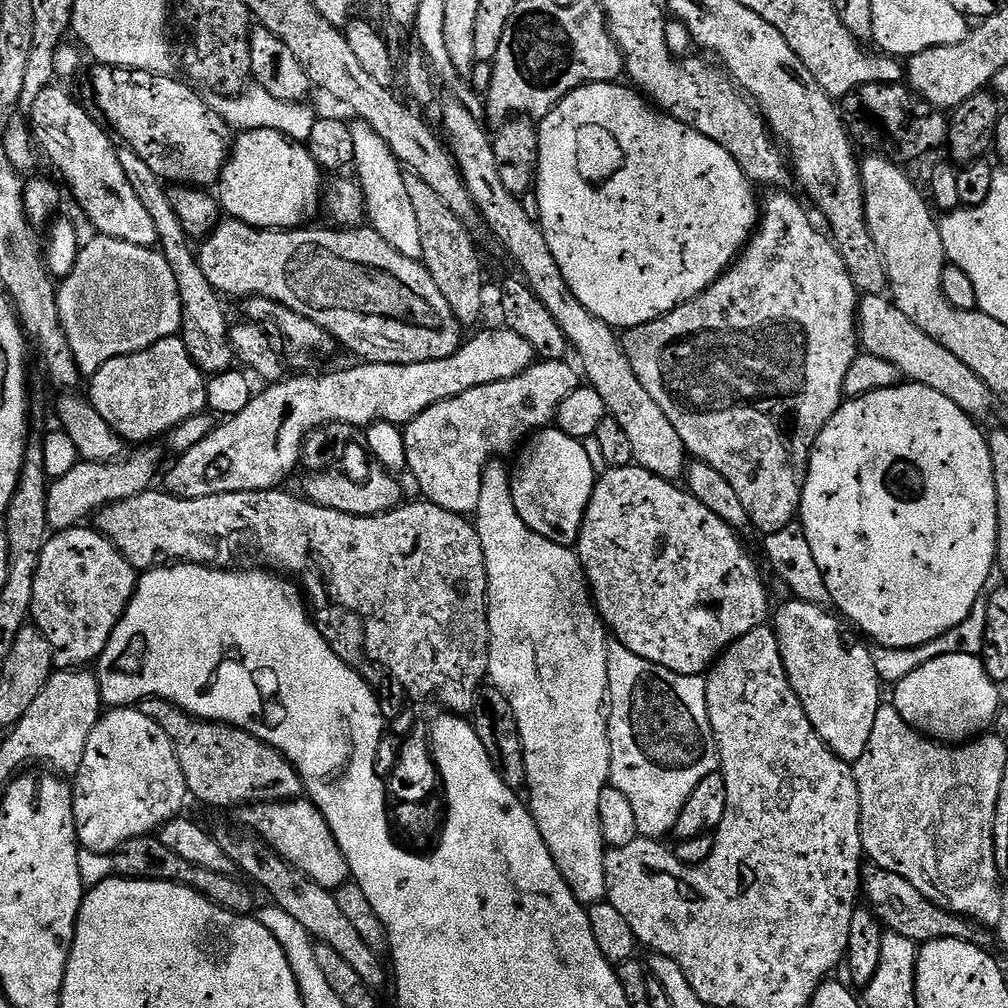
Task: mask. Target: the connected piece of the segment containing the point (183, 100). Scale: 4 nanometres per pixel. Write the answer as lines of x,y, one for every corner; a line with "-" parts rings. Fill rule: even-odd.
96,66
93,69
92,92
100,107
99,115
106,121
107,127
117,137
120,135
124,139
121,141
132,148
134,154
138,154
138,158
150,166
150,170
154,170
154,174
158,174
165,182
173,180
171,183
176,186
210,186
208,184
215,185
219,181
224,163
230,155
230,129
227,122
216,113
215,107
211,103
207,104
192,89
195,87
191,83
183,79
175,80
175,75
163,72
107,66

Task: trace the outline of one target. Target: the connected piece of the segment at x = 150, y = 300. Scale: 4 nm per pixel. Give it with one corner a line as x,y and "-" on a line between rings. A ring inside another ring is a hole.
96,234
93,237
93,240
88,245
85,243
79,249
77,261
74,262
72,272
69,276
59,281
56,293
56,297
58,298
58,314
62,318
62,330
66,330
66,338
70,342
70,350
74,350
74,358
78,362
81,373
88,378
91,378
110,359
146,350
147,347
153,346
153,344
164,338
177,335
183,326
183,306
182,298
179,297
178,281
174,276
174,270
170,266
170,262
166,262
163,252
155,247
143,248
142,246
134,246
130,242
122,242
118,238
110,238
109,236

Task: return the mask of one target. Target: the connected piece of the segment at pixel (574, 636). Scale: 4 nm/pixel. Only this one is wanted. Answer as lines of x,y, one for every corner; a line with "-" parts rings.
493,458
488,461
488,465
484,467
482,474
482,494
478,494
478,506
474,513
474,523
476,525
476,533
478,538
482,538
482,550
486,554
486,574
488,575
488,675
491,687
497,688
506,698
506,702
510,702
510,710
514,710
514,718
518,718
518,734
522,738
522,750
524,751
524,761
526,762
526,785
527,799
530,801
530,811
534,822
538,826
538,830
542,834
542,838
546,842
546,846
550,850
550,854
554,858
554,862
558,866
558,870
562,874
562,878
566,878
566,886
570,886
570,890
574,894
574,898
578,898
581,904
591,906
601,903
607,897
606,890
606,870
604,869
604,853
606,845
604,843
604,835
602,834
602,822
598,816
598,798
600,791
609,787
610,784
610,742
608,741
608,717
606,715
606,701
608,700
608,645
610,643
610,633
604,627
604,619
600,616
600,611
595,606
591,591
588,587
588,580
584,576
584,567
580,564
580,557
569,545
559,544
558,542
550,542
550,538
542,538
542,534
538,534
534,530
530,530
530,526
526,526
526,522
522,522
522,518
518,514
518,510
514,506
514,494
512,493
512,478
510,468
503,464
503,459

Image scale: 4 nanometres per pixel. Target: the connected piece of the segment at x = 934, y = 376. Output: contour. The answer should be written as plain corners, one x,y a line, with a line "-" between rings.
887,295
864,296
859,301
858,344
864,352
874,354
874,358
886,358
890,366
898,366
905,381
938,390
938,394
950,398
950,402
954,402
954,406
967,416
980,418
992,408
994,397
986,382
982,382
966,362
950,354
946,346
934,342
930,334
922,334
922,330
918,330
918,326
914,326
914,322
910,322
910,318
906,318
906,314
902,314

